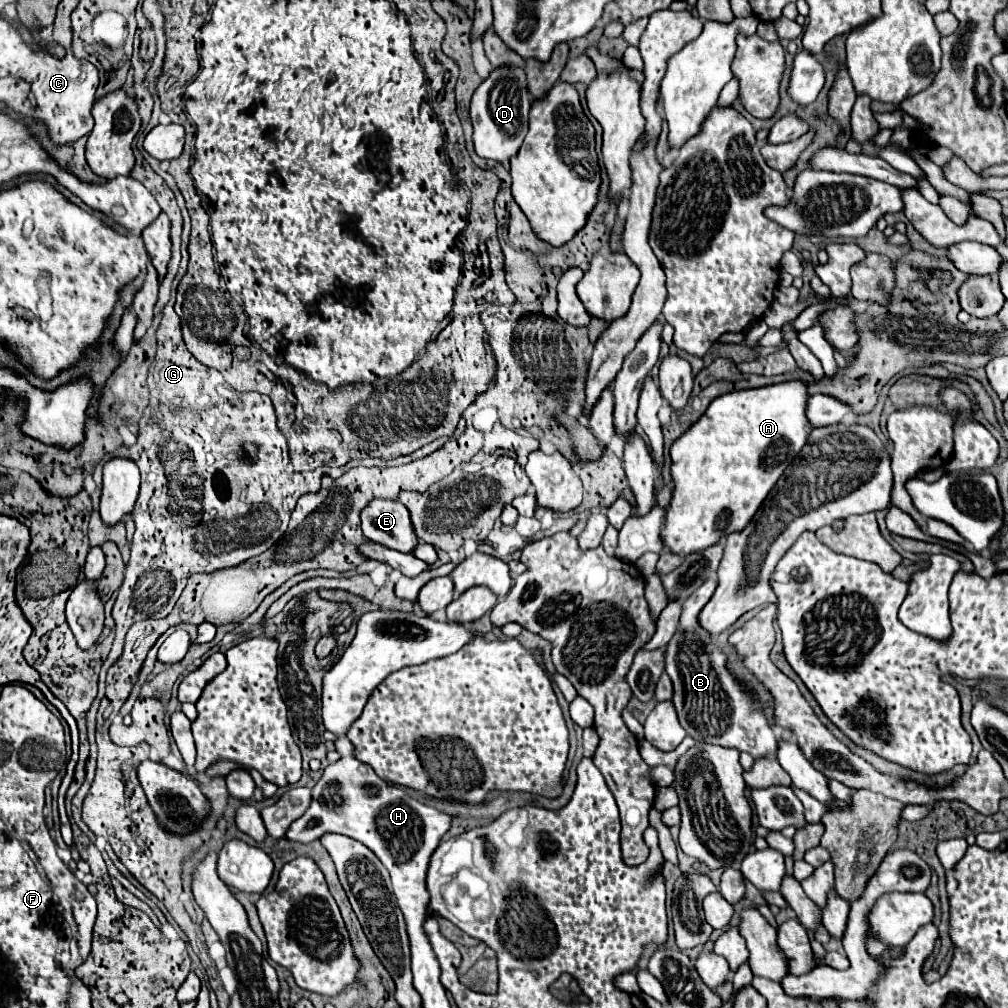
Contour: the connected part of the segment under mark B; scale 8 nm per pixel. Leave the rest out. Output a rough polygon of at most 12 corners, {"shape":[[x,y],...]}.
{"shape":[[716,585],[684,601],[666,647],[694,741],[776,757],[778,741],[698,625]]}

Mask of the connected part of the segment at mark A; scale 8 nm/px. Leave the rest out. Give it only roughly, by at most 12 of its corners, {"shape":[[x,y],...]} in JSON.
{"shape":[[800,379],[732,391],[670,449],[664,545],[744,529],[808,443]]}

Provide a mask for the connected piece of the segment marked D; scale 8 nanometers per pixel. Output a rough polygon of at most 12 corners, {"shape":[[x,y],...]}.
{"shape":[[500,65],[470,101],[474,149],[504,163],[528,133],[524,67]]}

